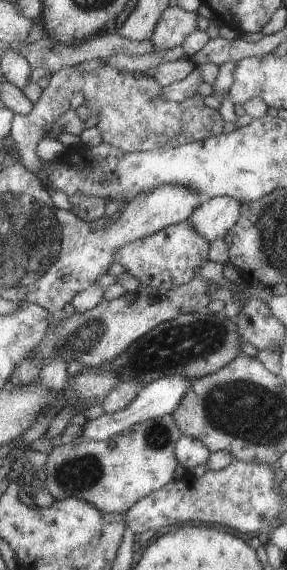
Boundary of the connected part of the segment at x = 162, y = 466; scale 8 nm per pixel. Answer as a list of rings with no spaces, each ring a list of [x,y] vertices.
[[[171,414],[150,418],[103,440],[70,439],[49,451],[43,484],[55,500],[75,497],[104,512],[123,514],[147,493],[173,479],[178,463],[175,445],[182,435]]]

